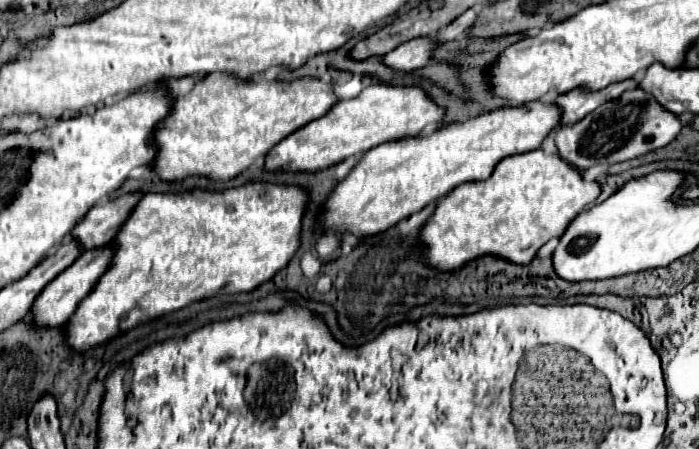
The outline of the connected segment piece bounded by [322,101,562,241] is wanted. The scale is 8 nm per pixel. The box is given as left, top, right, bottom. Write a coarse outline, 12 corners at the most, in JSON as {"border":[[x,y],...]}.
{"border":[[530,101],[382,143],[322,223],[364,241],[560,127]]}

